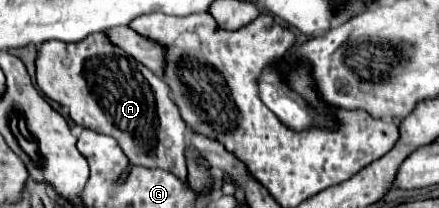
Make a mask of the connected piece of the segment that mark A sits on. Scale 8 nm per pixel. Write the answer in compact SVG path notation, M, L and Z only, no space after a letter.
M90 35L78 43L46 41L38 49L36 81L46 97L68 109L78 127L110 135L118 141L130 165L166 169L186 181L186 125L170 99L164 79L106 43L106 35Z

